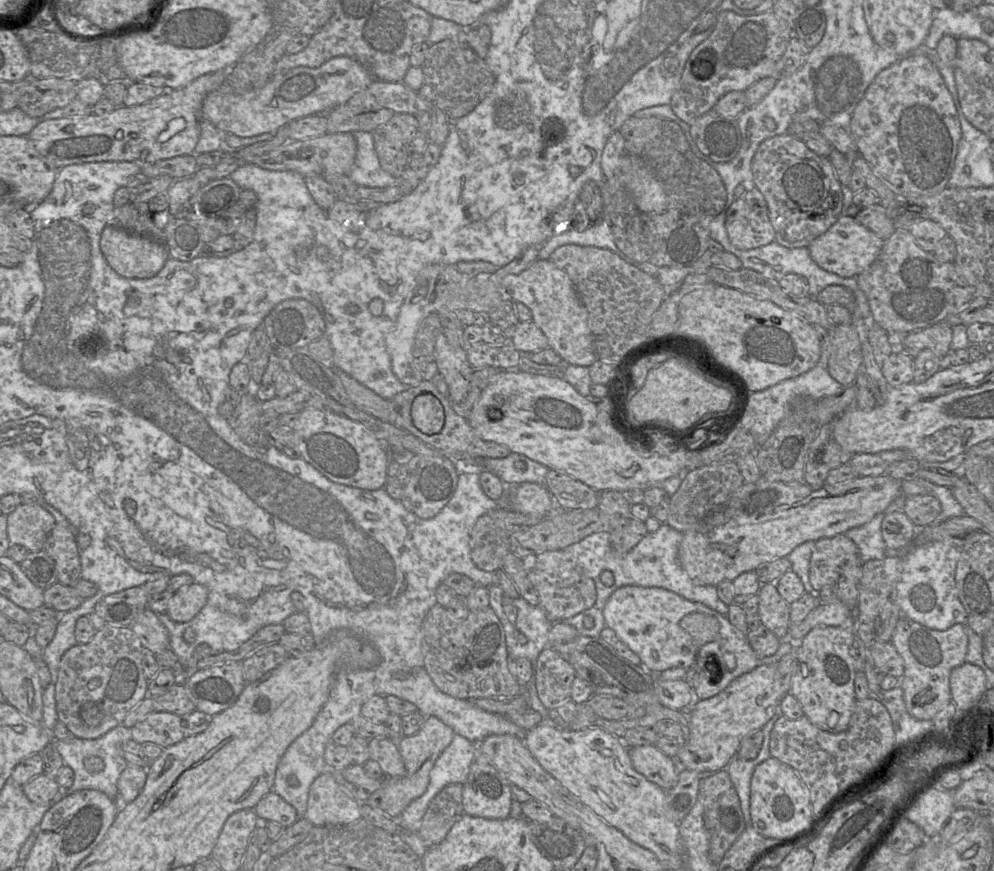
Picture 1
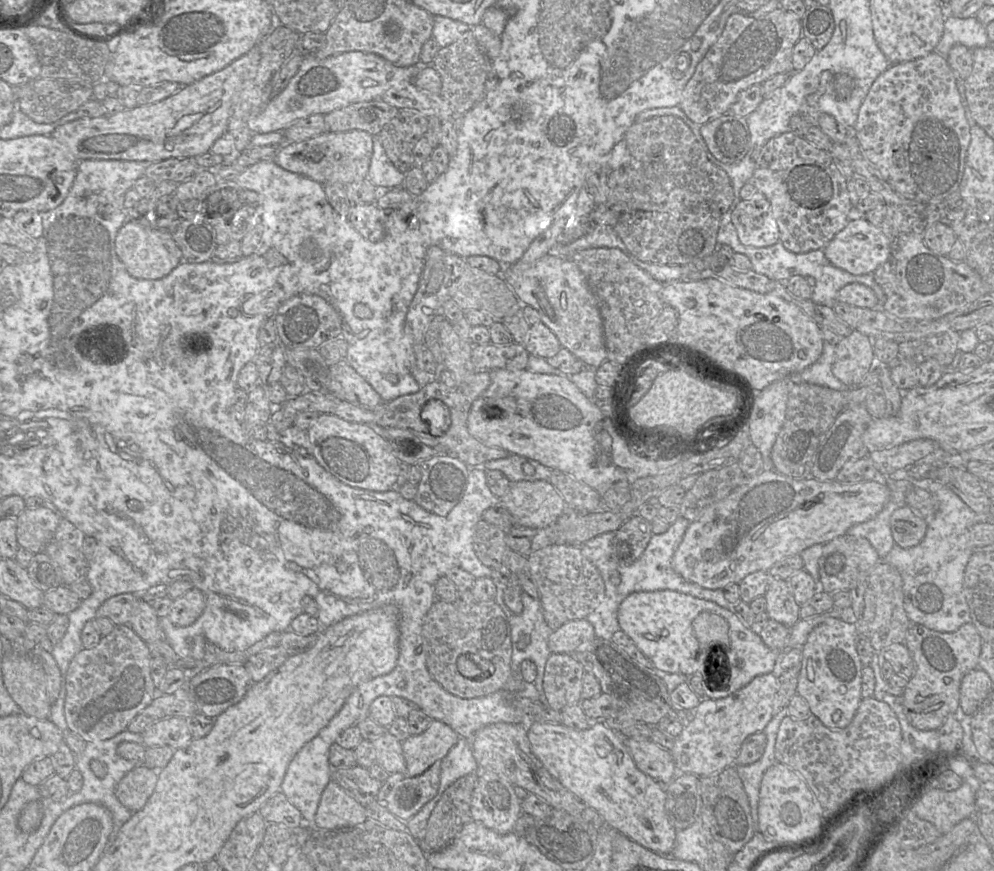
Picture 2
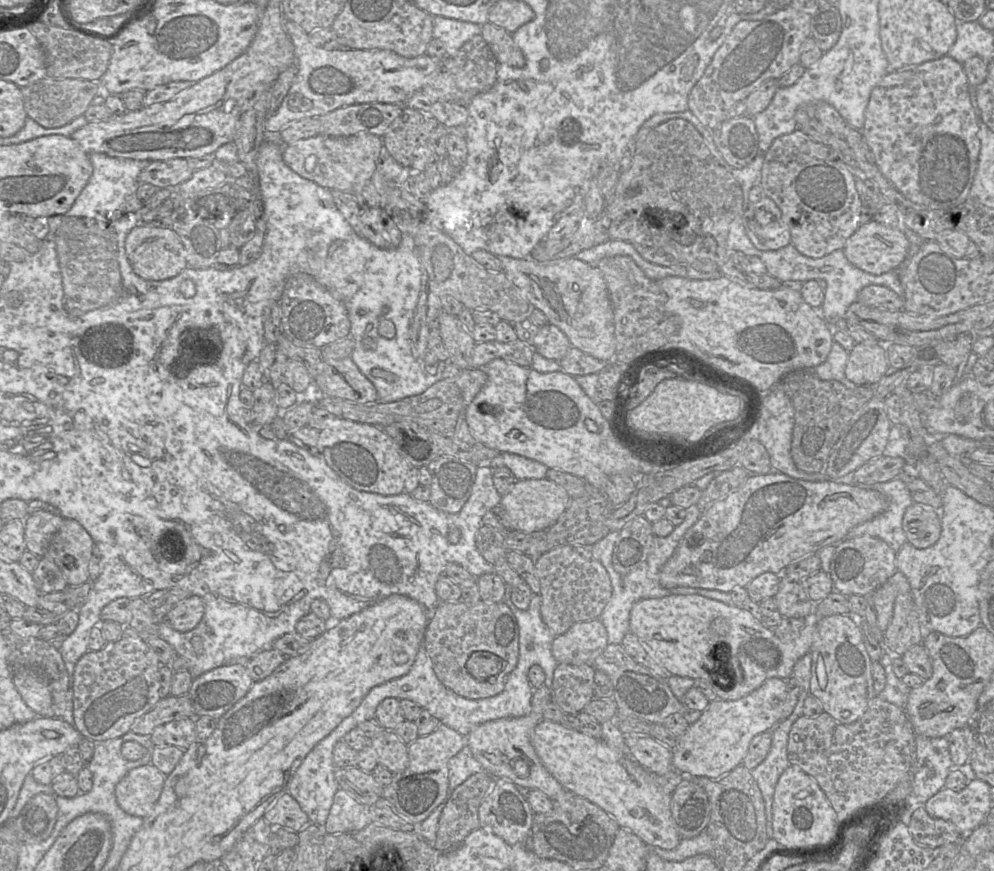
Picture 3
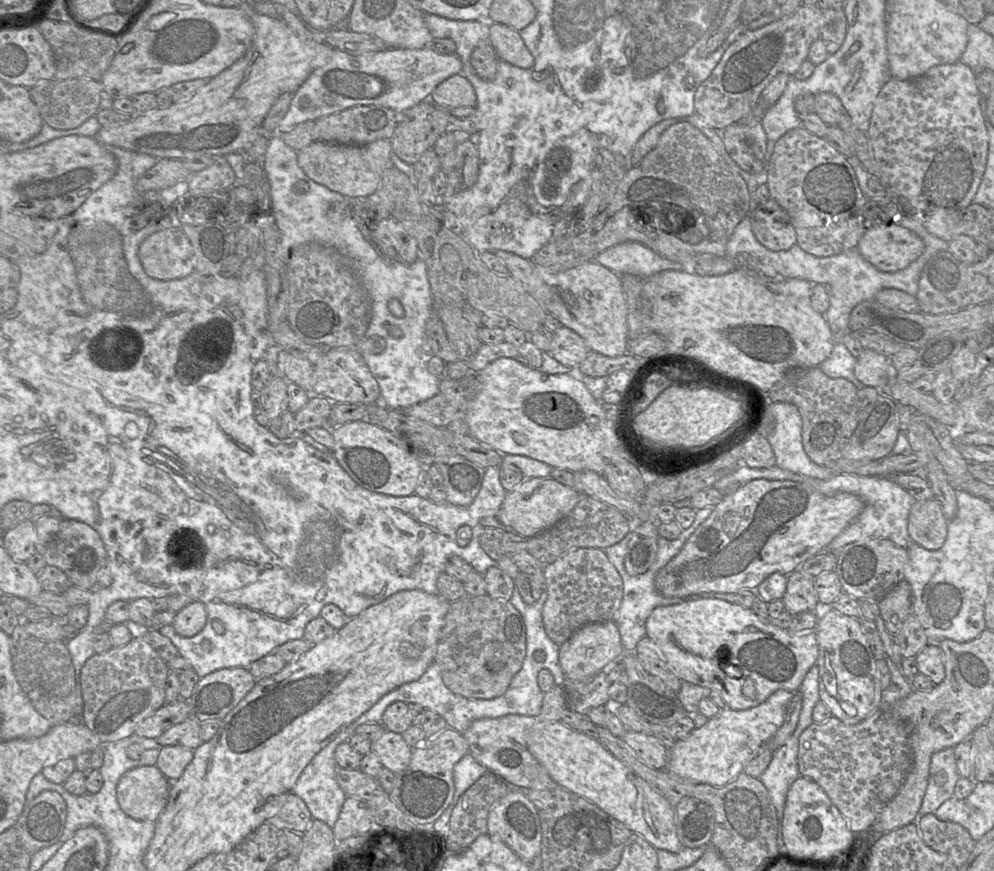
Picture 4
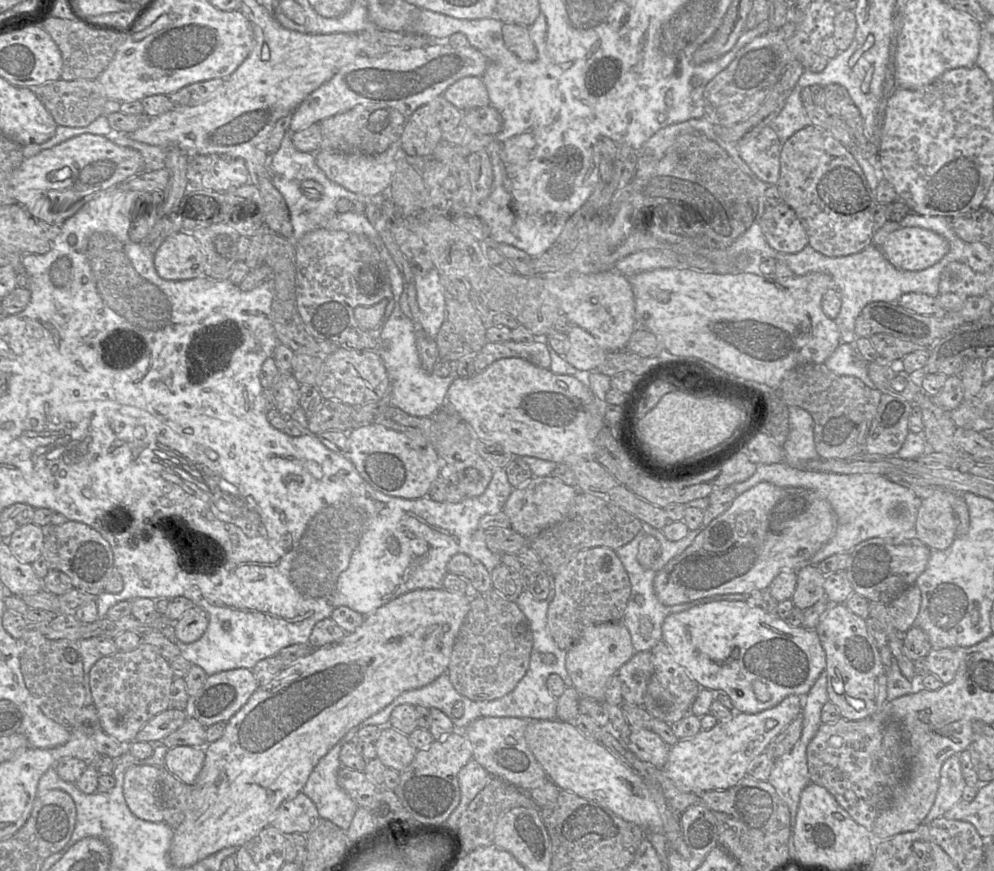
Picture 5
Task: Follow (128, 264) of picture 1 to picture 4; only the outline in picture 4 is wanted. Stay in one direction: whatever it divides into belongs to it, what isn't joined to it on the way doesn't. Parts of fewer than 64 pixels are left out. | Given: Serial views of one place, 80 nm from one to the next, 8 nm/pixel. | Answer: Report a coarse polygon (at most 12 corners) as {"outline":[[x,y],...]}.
{"outline":[[179,228],[147,236],[138,257],[158,280],[195,271],[193,247]]}

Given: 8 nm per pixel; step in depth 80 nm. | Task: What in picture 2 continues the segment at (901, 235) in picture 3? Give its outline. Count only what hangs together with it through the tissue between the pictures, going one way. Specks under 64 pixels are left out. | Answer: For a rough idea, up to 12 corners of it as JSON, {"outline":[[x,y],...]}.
{"outline":[[865,219],[850,220],[823,249],[837,268],[872,274],[893,239]]}

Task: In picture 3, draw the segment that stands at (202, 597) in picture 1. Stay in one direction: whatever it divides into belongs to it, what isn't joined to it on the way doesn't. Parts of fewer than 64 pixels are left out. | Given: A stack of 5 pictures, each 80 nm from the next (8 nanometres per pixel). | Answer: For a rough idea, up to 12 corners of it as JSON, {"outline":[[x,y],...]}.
{"outline":[[198,595],[175,604],[167,621],[188,632],[203,619],[205,604]]}

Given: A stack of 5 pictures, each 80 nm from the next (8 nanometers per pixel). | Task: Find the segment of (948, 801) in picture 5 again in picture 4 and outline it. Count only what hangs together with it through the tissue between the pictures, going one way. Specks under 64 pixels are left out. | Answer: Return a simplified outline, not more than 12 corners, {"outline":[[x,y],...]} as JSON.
{"outline":[[954,749],[931,757],[928,785],[917,817],[953,797],[960,778]]}

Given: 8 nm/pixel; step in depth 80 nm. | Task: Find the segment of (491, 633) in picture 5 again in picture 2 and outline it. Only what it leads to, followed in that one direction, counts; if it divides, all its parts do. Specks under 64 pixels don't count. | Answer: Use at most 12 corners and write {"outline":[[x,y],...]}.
{"outline":[[437,599],[424,618],[429,673],[472,699],[525,683],[495,602]]}

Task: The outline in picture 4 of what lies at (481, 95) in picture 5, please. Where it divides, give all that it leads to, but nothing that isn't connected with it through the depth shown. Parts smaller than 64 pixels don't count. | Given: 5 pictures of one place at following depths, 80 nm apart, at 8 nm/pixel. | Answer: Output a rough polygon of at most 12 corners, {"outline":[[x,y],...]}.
{"outline":[[460,74],[429,100],[443,108],[475,107],[473,85]]}

